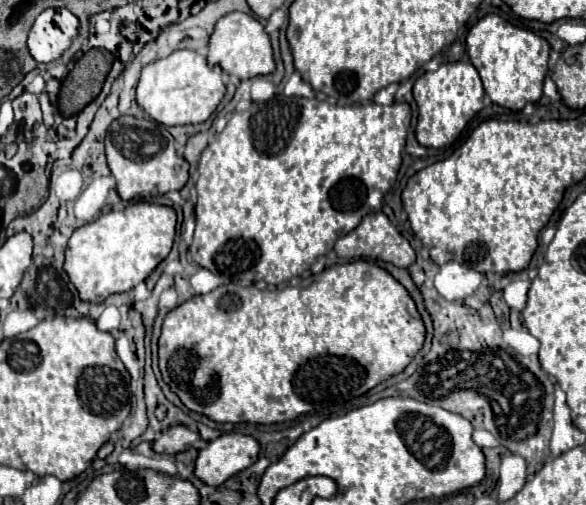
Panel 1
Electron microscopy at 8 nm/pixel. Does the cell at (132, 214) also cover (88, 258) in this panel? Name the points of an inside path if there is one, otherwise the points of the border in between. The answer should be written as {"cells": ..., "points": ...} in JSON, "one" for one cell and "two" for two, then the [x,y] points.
{"cells":"one","points":[[120,239]]}

